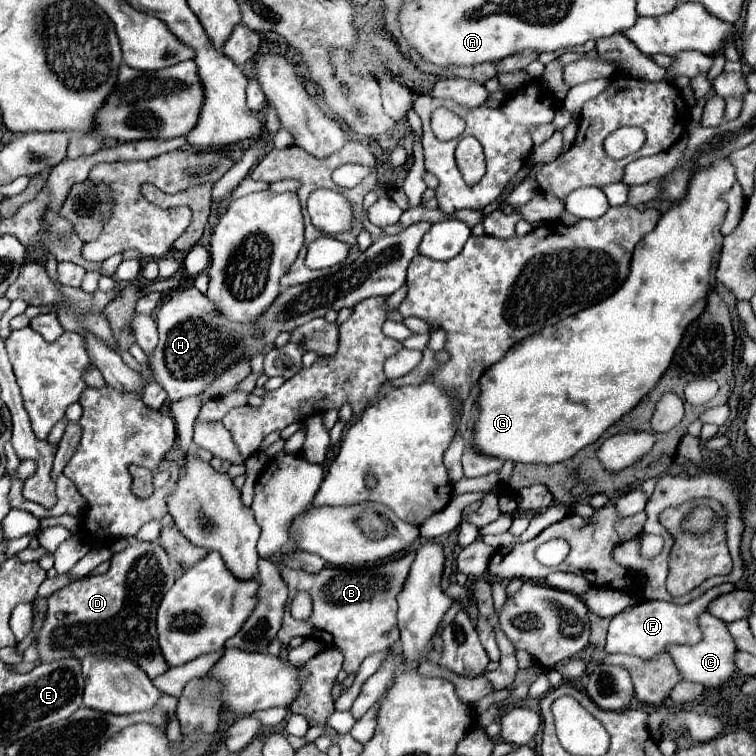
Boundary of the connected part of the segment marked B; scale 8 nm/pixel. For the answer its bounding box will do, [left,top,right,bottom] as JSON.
[277,552,415,672]

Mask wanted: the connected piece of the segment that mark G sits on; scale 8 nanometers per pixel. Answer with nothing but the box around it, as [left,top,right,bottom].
[469,158,735,464]

